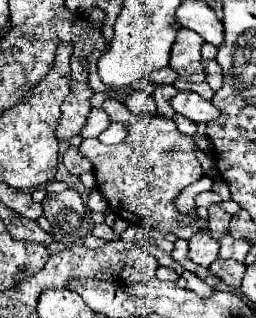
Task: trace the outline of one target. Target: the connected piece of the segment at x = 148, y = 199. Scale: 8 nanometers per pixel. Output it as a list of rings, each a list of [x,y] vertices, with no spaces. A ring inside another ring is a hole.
[[[107,99],[103,109],[109,113],[111,121],[125,123],[129,131],[127,139],[119,145],[105,145],[99,139],[85,139],[79,153],[93,163],[97,189],[107,199],[111,211],[131,225],[141,225],[145,229],[153,227],[161,233],[175,233],[179,239],[189,239],[199,231],[197,217],[183,217],[177,211],[175,199],[187,185],[203,177],[193,139],[179,133],[175,121],[161,115],[129,113],[117,99]]]

